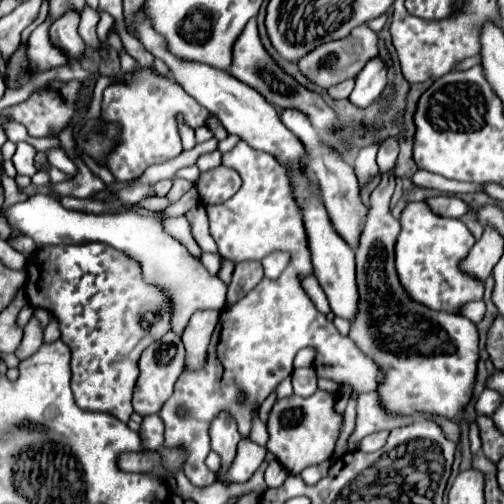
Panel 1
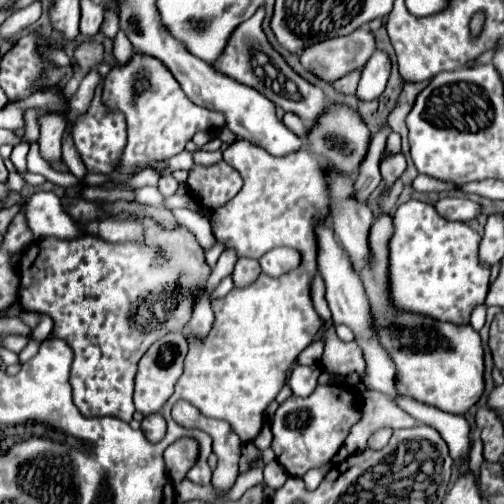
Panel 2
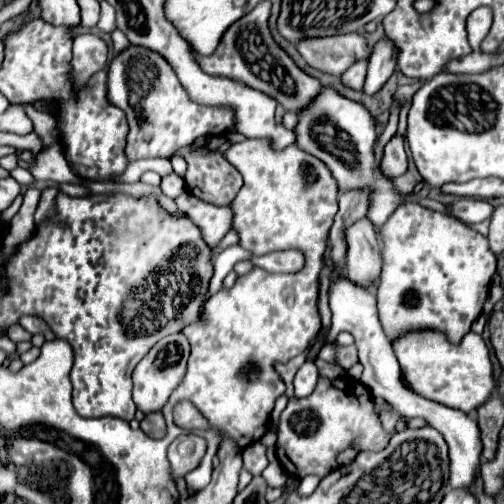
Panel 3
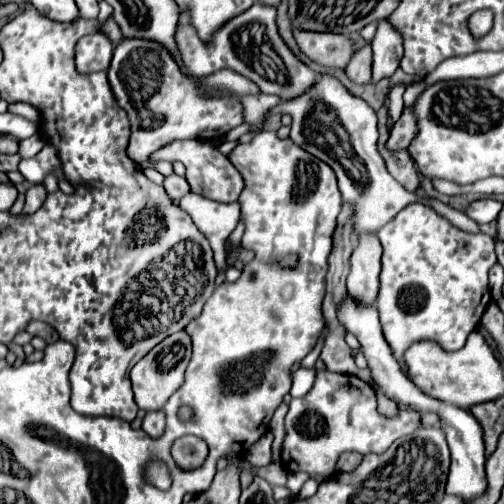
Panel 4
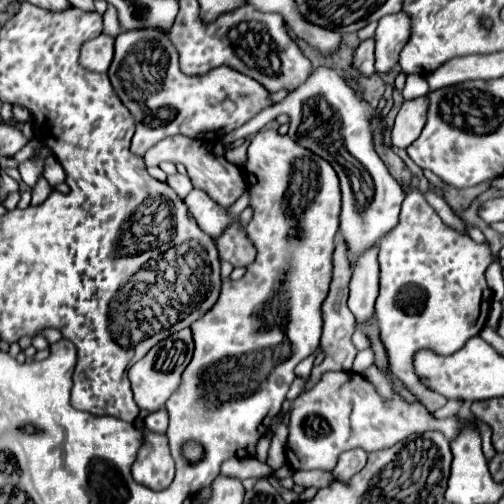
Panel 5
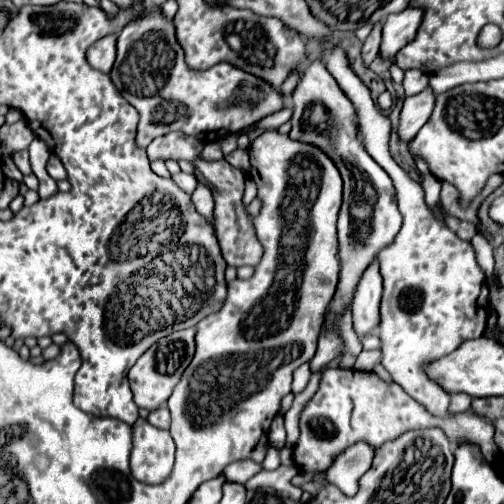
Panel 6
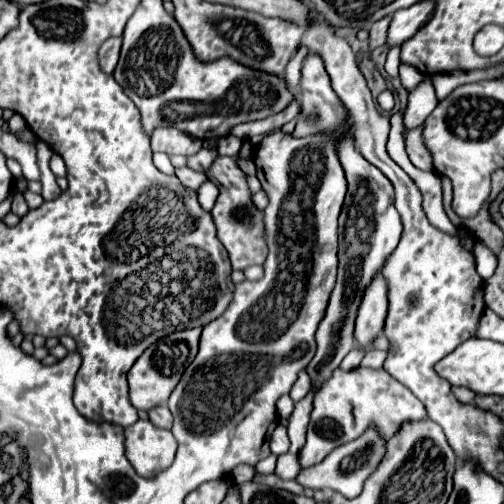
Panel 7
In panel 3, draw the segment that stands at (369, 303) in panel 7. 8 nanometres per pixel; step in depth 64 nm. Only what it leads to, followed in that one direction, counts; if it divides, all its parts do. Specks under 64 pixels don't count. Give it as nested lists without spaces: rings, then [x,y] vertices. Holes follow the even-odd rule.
[[[362,218],[346,230],[346,240],[348,280],[352,280],[354,284],[364,284],[364,288],[376,292],[382,268],[382,246],[376,228]]]

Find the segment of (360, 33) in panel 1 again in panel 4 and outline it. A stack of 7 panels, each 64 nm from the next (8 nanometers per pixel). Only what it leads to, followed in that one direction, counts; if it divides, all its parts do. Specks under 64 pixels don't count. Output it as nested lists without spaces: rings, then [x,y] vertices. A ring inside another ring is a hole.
[[[294,32],[300,50],[324,66],[346,66],[352,56],[352,40],[342,34]]]

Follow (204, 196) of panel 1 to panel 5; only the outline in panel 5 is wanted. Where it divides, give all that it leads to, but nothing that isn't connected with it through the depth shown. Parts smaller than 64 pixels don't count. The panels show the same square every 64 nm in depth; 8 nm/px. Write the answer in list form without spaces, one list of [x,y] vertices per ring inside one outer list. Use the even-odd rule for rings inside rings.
[[[168,136],[168,138],[160,140],[160,144],[150,148],[146,152],[144,160],[146,160],[146,166],[156,166],[156,164],[162,164],[162,162],[182,162],[186,166],[189,177],[192,178],[194,188],[204,190],[222,208],[232,206],[242,196],[242,192],[248,188],[248,182],[242,176],[240,168],[226,162],[224,158],[218,158],[218,156],[206,152],[206,144],[202,140],[196,140],[196,138]]]

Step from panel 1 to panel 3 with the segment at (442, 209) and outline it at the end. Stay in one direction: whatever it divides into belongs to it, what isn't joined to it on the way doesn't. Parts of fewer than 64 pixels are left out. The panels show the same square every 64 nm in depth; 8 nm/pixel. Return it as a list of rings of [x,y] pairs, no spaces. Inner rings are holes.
[[[462,198],[458,202],[454,202],[450,206],[452,216],[456,216],[458,220],[462,220],[464,224],[476,224],[476,222],[484,222],[490,220],[494,206],[486,200],[476,200],[476,198]]]

